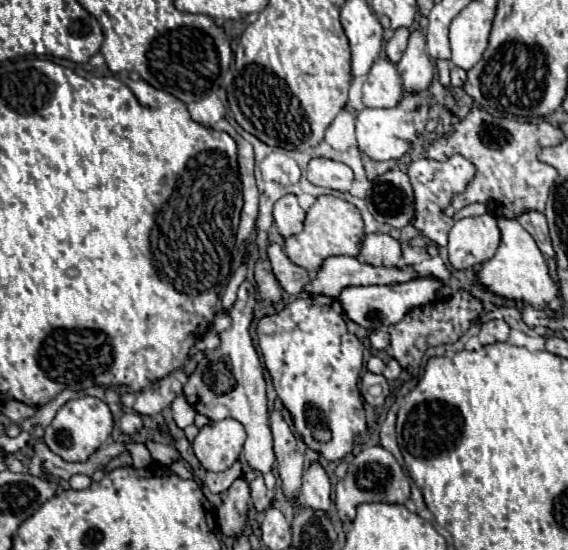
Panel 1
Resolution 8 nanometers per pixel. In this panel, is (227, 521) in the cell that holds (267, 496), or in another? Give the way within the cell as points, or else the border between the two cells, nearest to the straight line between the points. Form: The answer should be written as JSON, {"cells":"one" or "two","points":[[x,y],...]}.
{"cells":"two","points":[[249,482],[249,492],[252,504],[251,509]]}

